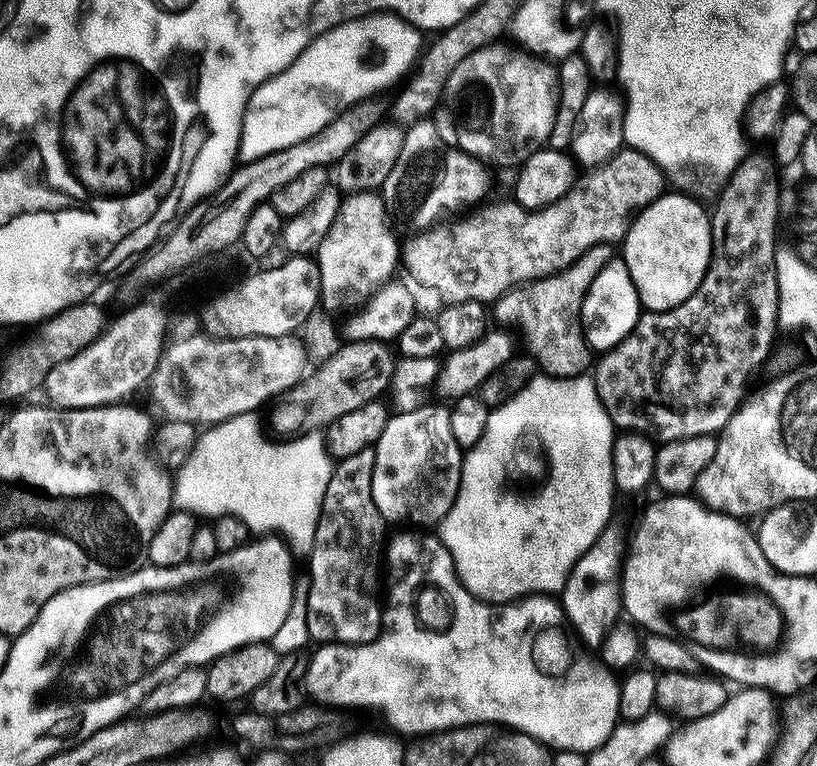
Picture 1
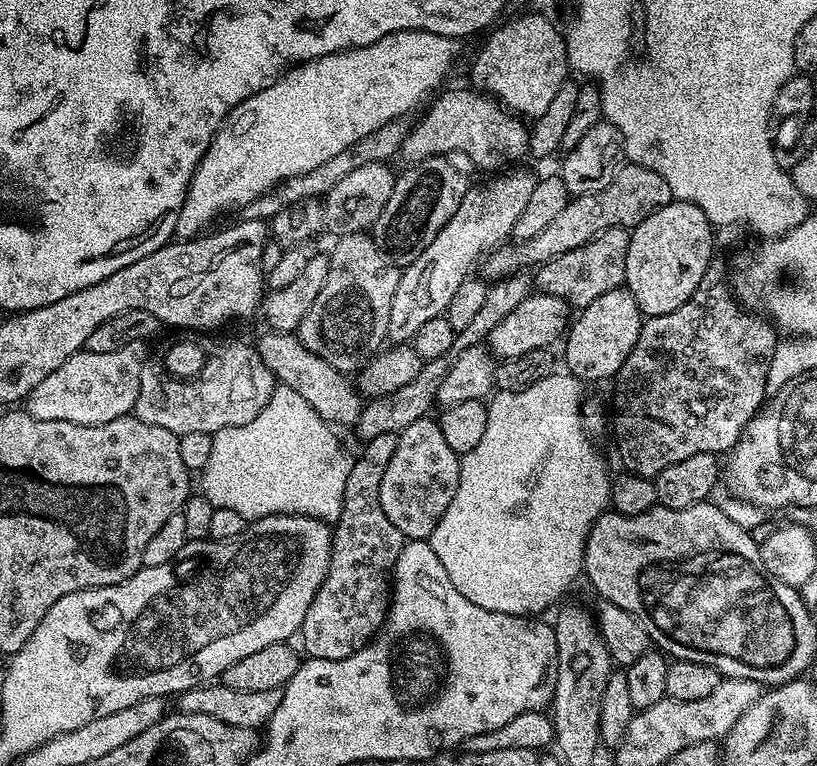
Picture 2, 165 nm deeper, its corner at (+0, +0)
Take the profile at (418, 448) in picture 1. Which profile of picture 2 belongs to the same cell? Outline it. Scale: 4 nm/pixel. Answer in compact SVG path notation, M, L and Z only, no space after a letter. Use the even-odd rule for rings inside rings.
M439 419L419 420L398 434L394 454L382 474L379 502L386 518L407 541L431 537L434 526L445 513L447 506L450 506L458 488L460 461L459 453L447 445Z

